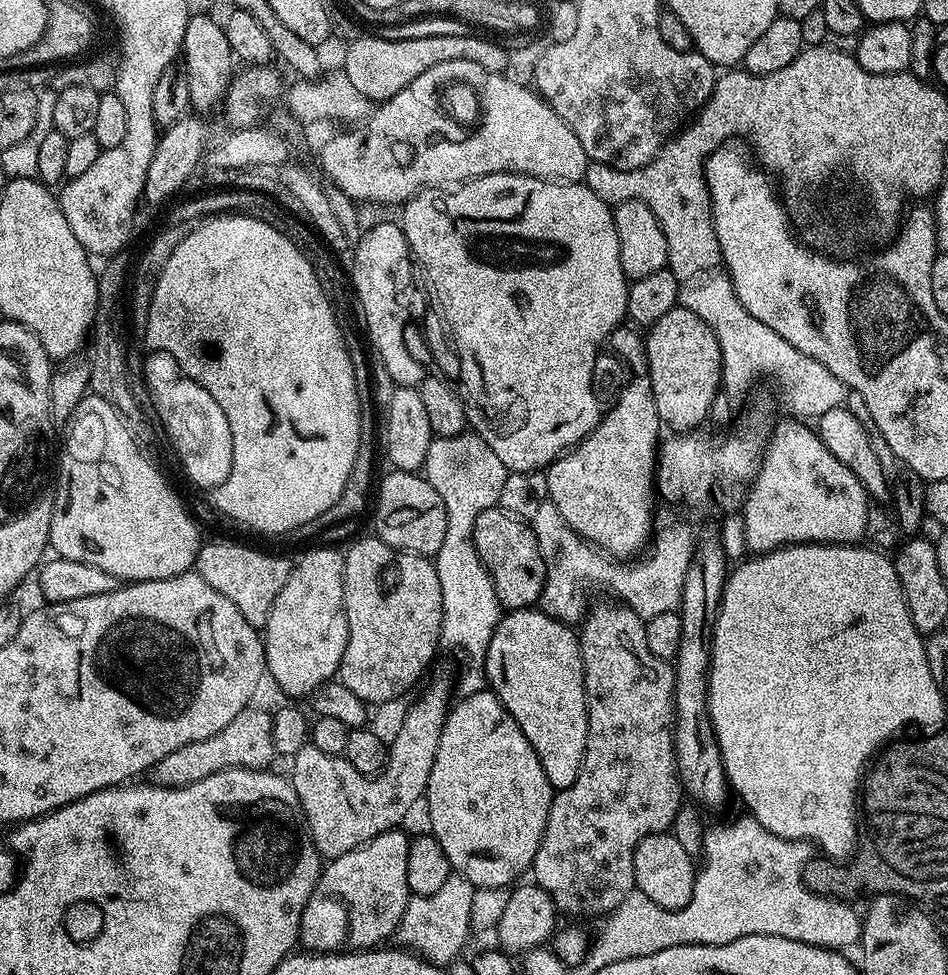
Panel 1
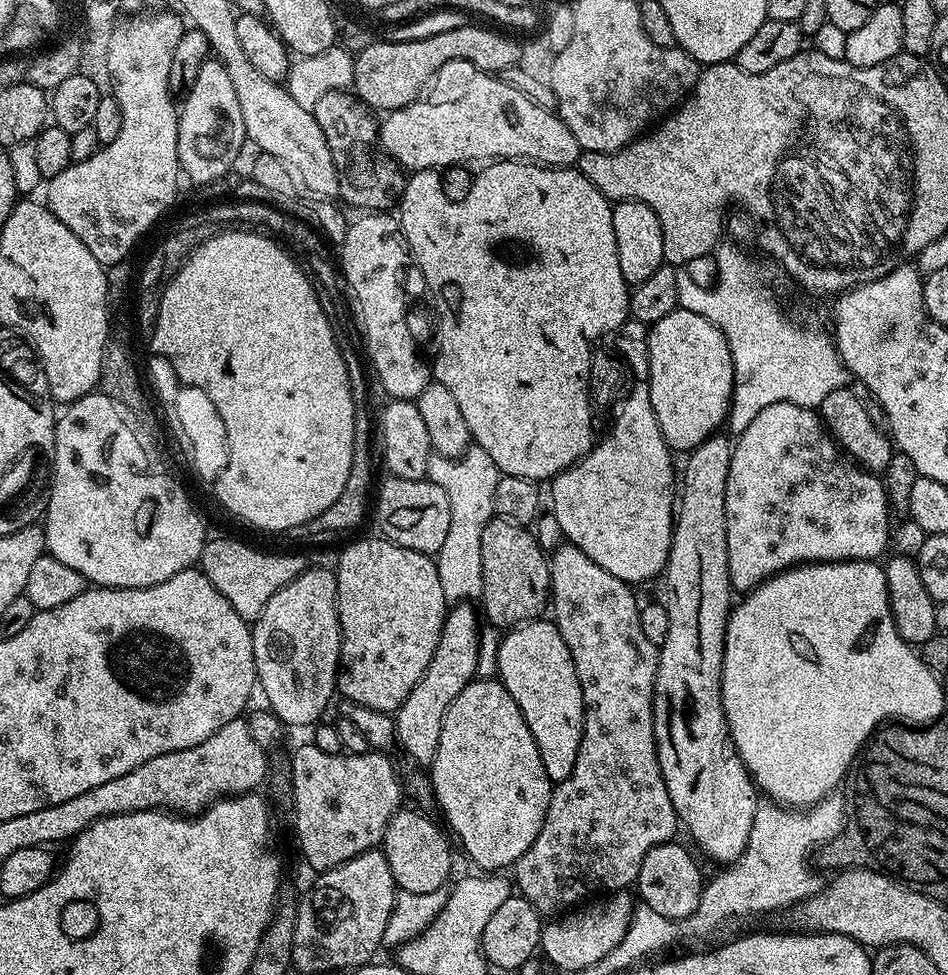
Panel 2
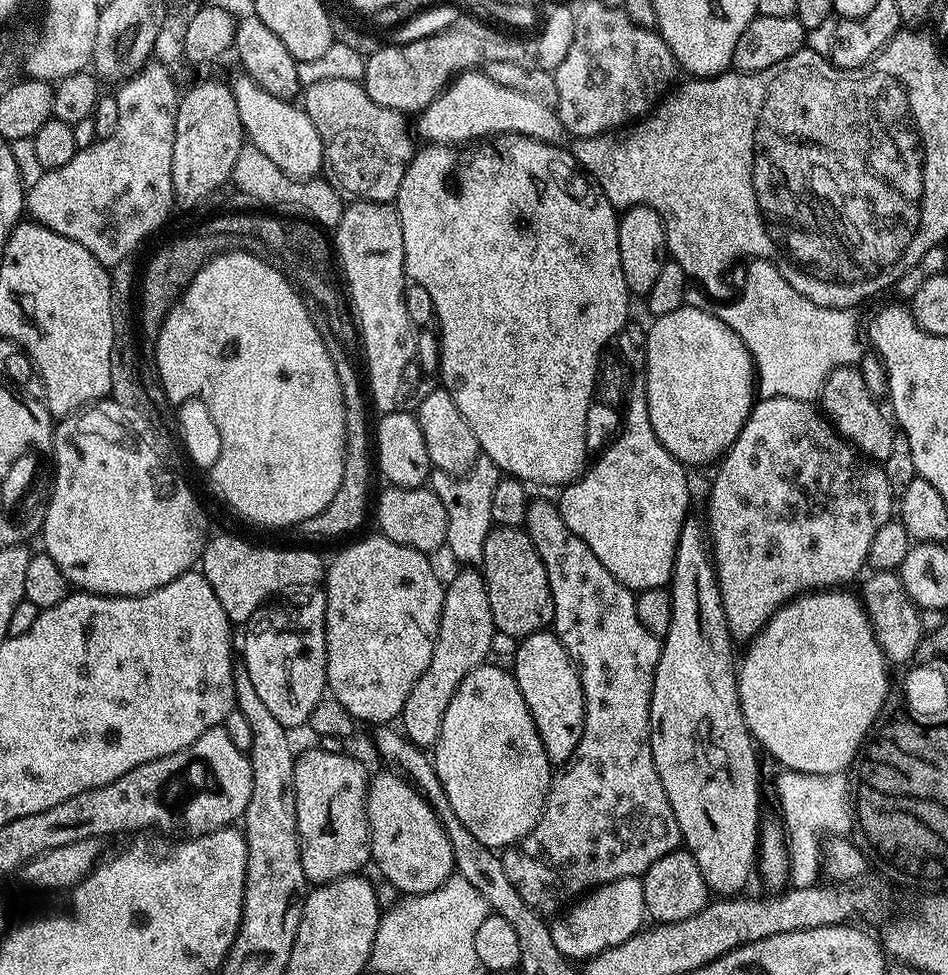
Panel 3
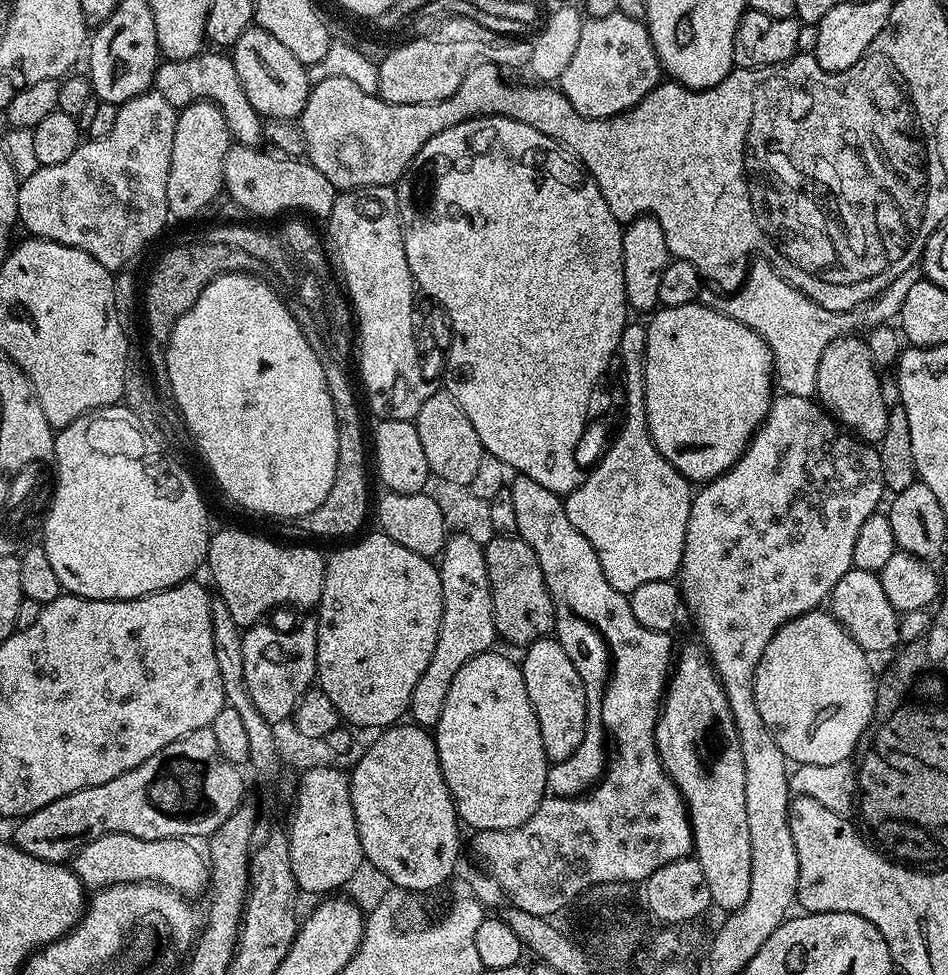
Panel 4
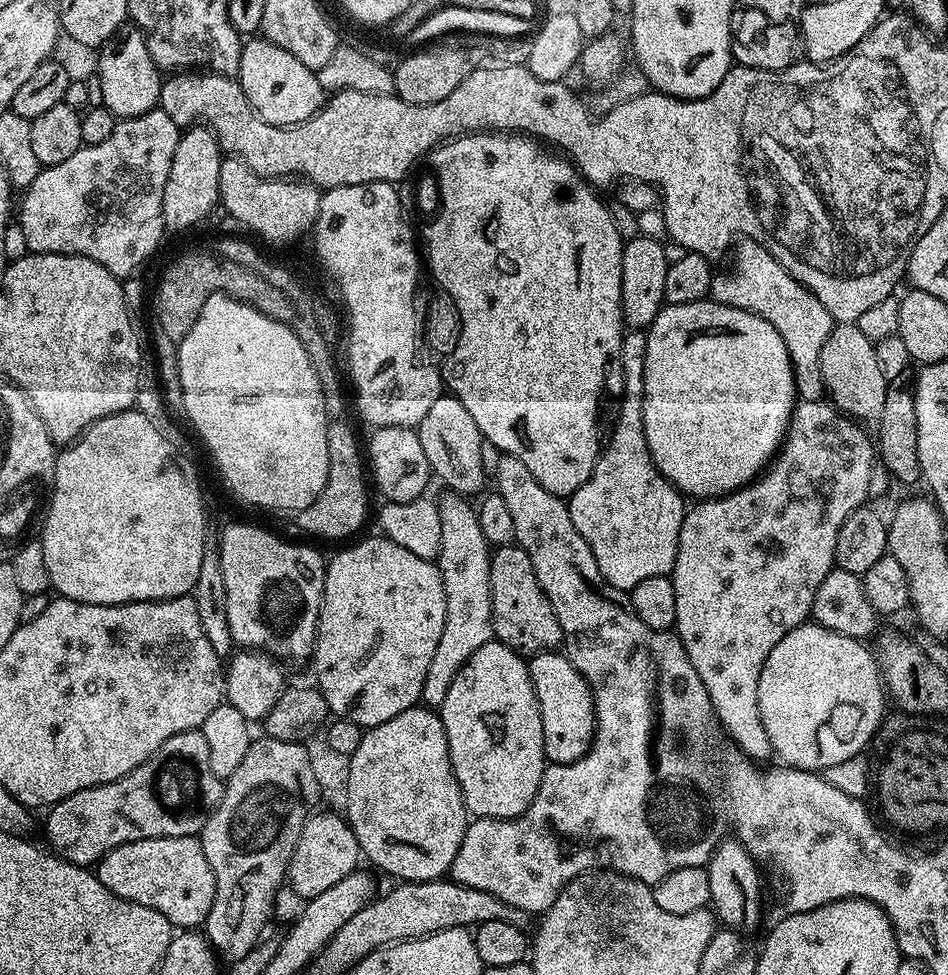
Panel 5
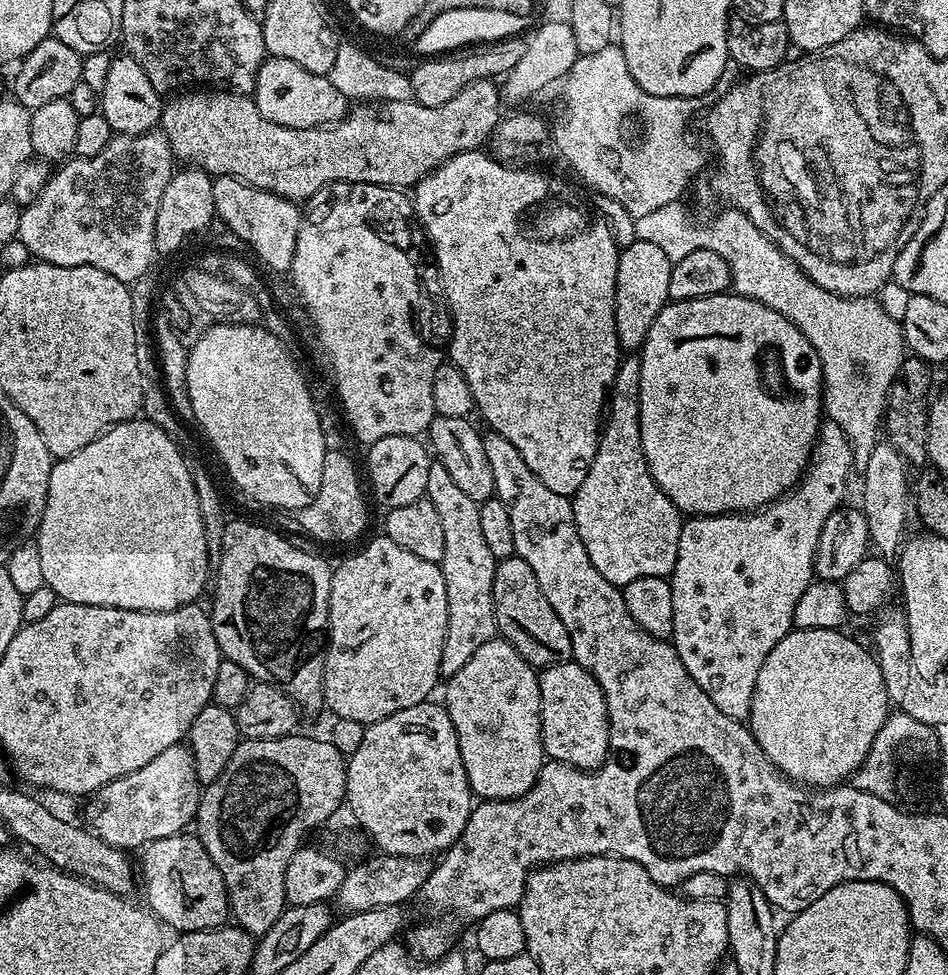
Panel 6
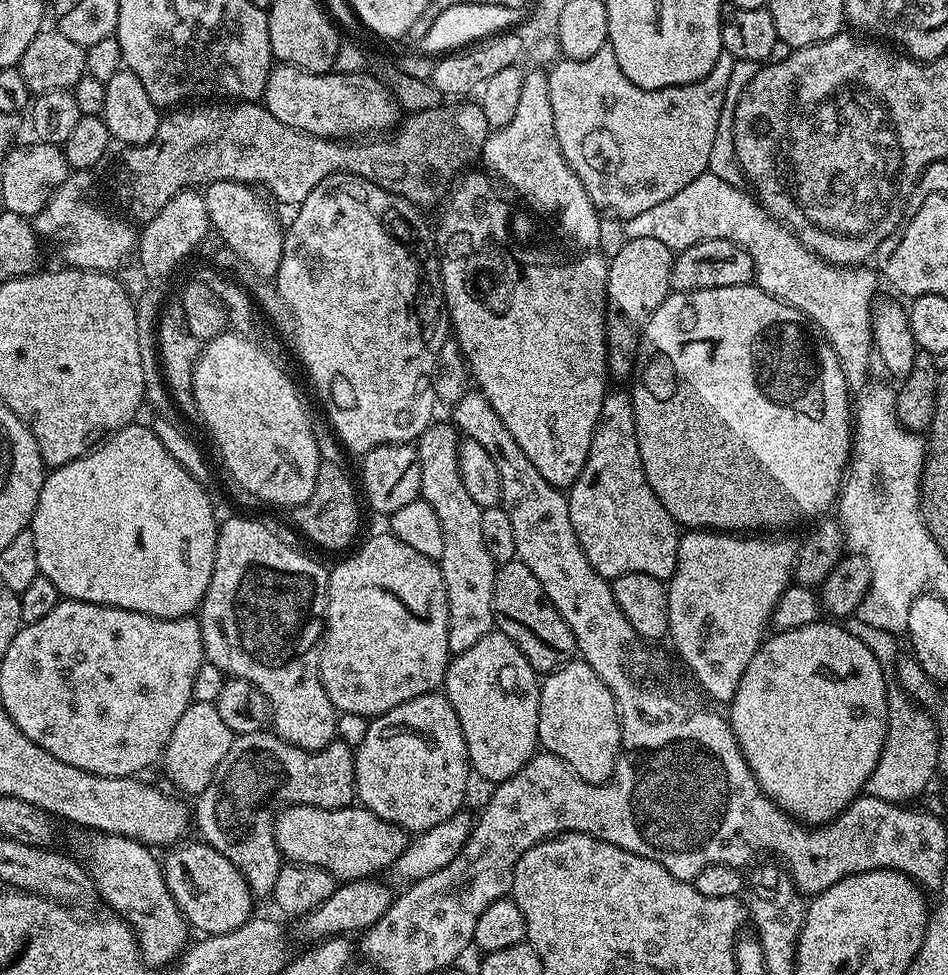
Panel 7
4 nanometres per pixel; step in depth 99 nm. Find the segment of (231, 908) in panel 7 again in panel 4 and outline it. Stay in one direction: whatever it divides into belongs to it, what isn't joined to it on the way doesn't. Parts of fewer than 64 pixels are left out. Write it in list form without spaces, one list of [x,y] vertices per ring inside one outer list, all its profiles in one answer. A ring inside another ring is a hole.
[[[106,834],[86,842],[76,851],[70,861],[72,873],[84,883],[85,889],[99,890],[108,888],[111,884],[162,884],[170,892],[177,892],[180,896],[195,897],[195,892],[200,892],[209,887],[210,865],[205,853],[195,848],[193,841],[188,838],[179,840],[147,840],[134,838],[130,834]]]

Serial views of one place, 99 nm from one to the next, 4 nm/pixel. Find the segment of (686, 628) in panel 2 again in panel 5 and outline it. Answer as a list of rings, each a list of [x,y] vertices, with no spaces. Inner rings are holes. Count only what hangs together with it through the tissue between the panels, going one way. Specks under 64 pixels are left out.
[[[725,838],[716,845],[714,854],[706,865],[710,878],[710,905],[717,921],[725,928],[741,934],[749,934],[760,924],[764,912],[764,896],[760,893],[758,862],[735,838]]]

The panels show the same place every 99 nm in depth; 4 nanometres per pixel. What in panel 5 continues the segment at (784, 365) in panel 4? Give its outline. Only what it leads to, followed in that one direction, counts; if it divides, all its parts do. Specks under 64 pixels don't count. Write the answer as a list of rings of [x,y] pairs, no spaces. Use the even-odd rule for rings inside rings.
[[[741,239],[735,245],[736,257],[729,272],[713,275],[711,299],[717,304],[734,306],[758,314],[782,334],[796,376],[796,394],[800,400],[823,400],[826,391],[820,375],[821,350],[834,327],[822,302],[797,282],[762,245]]]

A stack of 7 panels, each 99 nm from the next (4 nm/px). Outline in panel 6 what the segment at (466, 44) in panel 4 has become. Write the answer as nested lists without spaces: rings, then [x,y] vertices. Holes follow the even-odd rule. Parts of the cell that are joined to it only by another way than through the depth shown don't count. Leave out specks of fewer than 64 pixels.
[[[518,35],[489,44],[470,44],[467,48],[458,48],[454,52],[444,53],[443,56],[421,59],[410,75],[412,99],[422,106],[437,108],[442,106],[442,102],[450,102],[450,98],[458,94],[458,90],[466,90],[470,82],[503,78],[510,70],[514,70],[514,66],[518,66],[522,54],[526,54],[527,45],[527,39]]]

